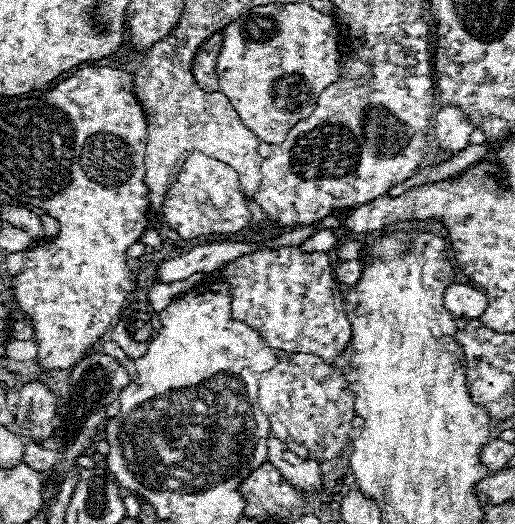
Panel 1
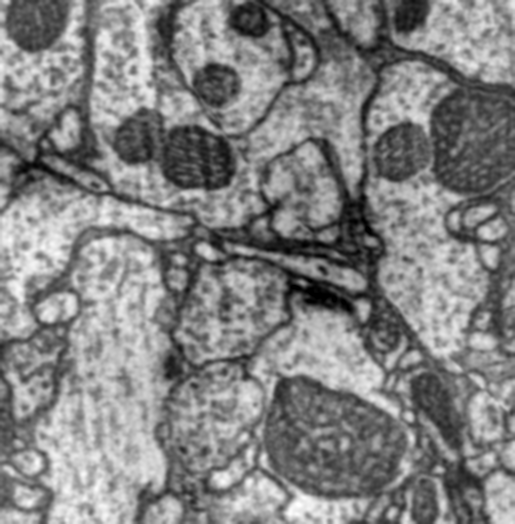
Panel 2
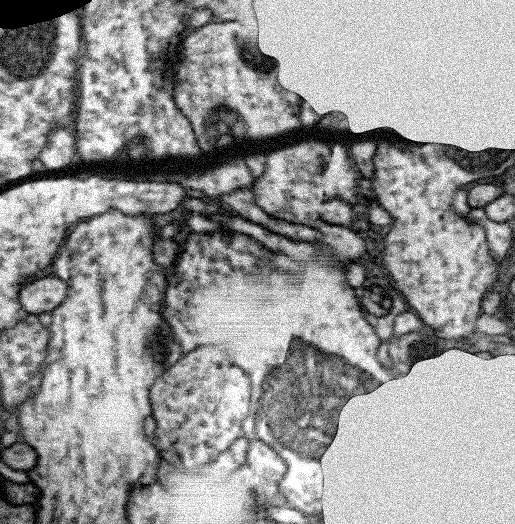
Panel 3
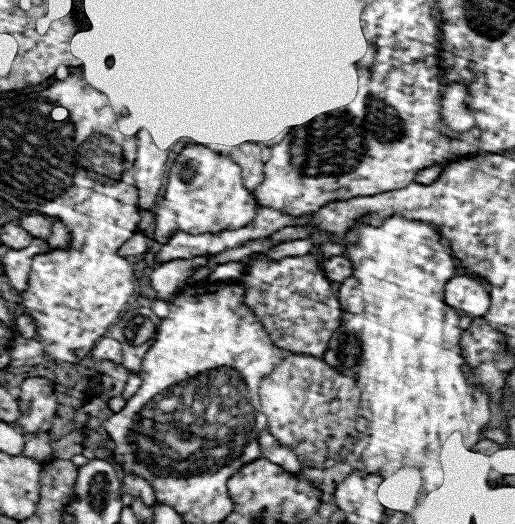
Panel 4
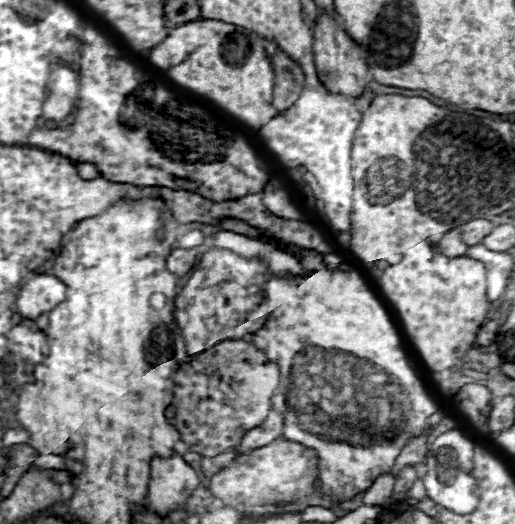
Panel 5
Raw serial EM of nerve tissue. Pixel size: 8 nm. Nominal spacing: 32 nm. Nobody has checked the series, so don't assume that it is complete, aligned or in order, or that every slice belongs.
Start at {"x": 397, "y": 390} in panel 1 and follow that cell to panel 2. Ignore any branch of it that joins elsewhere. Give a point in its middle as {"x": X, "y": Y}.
{"x": 104, "y": 458}

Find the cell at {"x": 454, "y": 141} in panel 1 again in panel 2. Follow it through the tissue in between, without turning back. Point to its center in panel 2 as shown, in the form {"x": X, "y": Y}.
{"x": 68, "y": 135}

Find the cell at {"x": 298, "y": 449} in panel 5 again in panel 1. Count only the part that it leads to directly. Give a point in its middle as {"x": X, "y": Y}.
{"x": 267, "y": 496}

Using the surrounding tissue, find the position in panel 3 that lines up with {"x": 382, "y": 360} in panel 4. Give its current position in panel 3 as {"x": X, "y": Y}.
{"x": 126, "y": 356}

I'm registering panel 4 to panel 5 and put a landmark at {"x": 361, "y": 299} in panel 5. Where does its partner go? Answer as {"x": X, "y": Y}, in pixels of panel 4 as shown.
{"x": 181, "y": 321}

